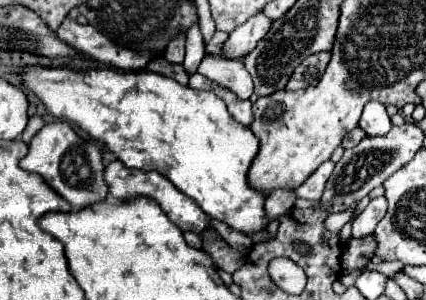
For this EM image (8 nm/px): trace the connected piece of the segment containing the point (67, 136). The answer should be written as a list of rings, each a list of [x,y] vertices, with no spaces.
[[[55,121],[47,123],[29,143],[29,153],[19,163],[23,169],[33,171],[45,179],[53,191],[57,191],[73,209],[83,209],[87,203],[103,201],[107,185],[103,181],[101,153],[95,143],[85,143],[69,123]]]

